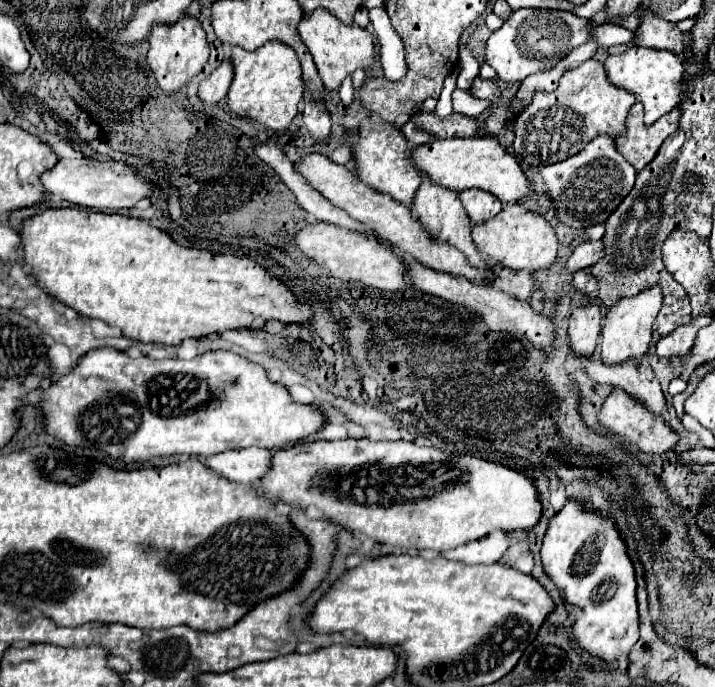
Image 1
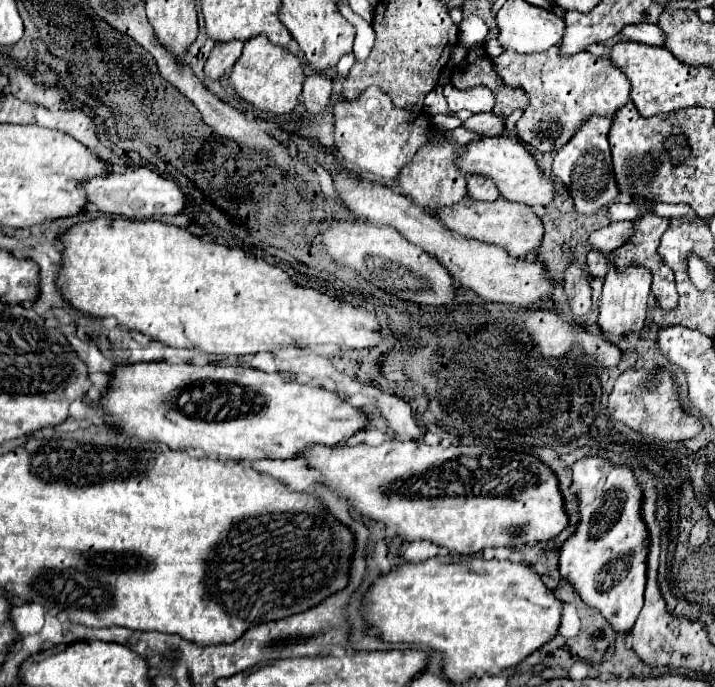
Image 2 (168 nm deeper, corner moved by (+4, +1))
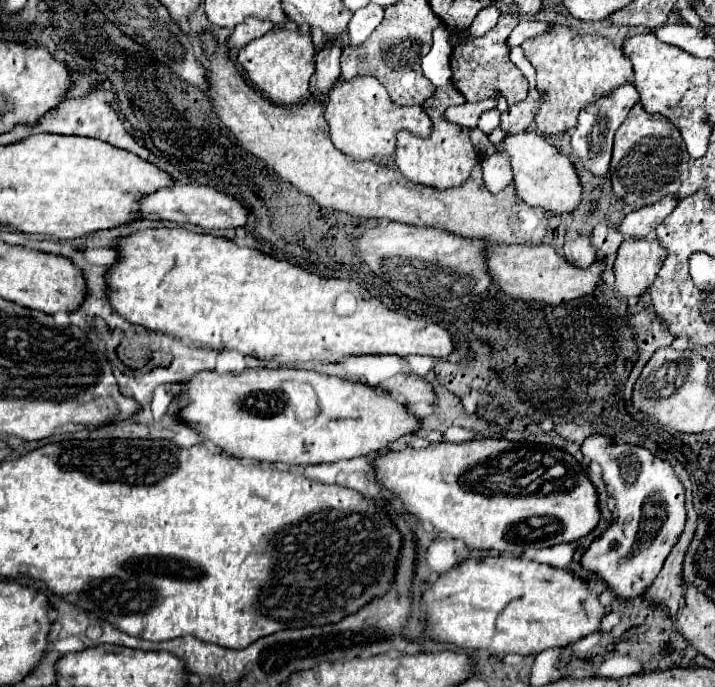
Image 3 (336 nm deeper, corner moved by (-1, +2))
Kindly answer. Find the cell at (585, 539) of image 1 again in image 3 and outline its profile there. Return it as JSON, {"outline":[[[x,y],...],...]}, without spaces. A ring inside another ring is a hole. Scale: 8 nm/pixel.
{"outline":[[[590,436],[580,450],[588,462],[600,466],[602,480],[606,486],[612,486],[612,498],[616,500],[612,522],[604,534],[592,540],[580,564],[588,572],[598,574],[618,598],[634,600],[652,586],[668,550],[672,550],[684,528],[684,488],[672,466],[646,448],[614,442],[606,436]]]}

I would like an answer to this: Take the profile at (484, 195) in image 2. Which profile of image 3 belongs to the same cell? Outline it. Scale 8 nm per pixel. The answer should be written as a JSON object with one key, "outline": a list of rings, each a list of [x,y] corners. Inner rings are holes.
{"outline":[[[500,152],[482,160],[482,172],[484,184],[492,194],[504,190],[512,182],[512,168],[508,168],[508,158],[504,158]]]}

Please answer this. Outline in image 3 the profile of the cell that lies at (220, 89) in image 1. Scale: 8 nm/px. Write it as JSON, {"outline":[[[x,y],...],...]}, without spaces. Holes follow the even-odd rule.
{"outline":[[[248,18],[246,22],[242,22],[240,26],[236,26],[230,34],[230,38],[226,40],[230,50],[240,50],[244,48],[250,40],[264,36],[268,30],[272,28],[272,22],[258,22],[258,18]]]}

